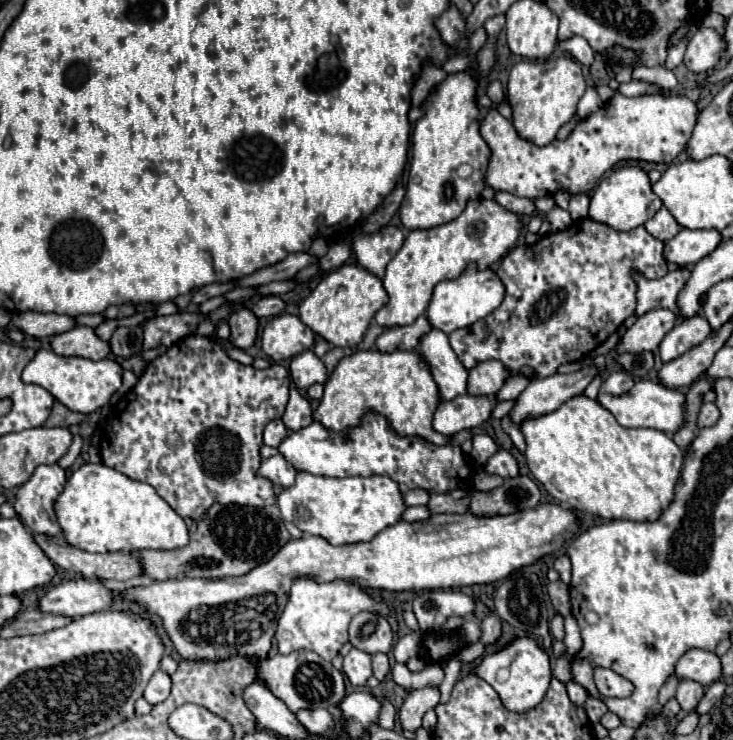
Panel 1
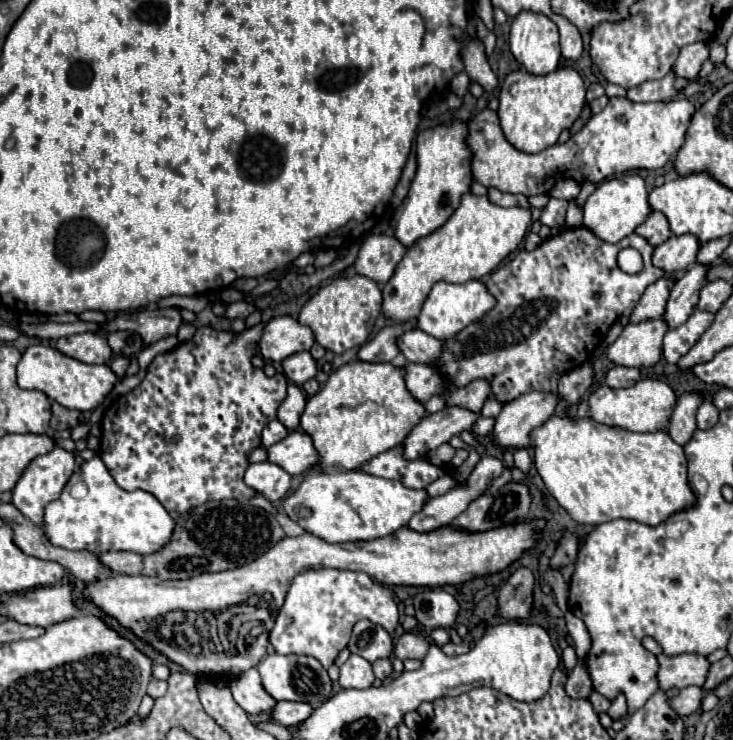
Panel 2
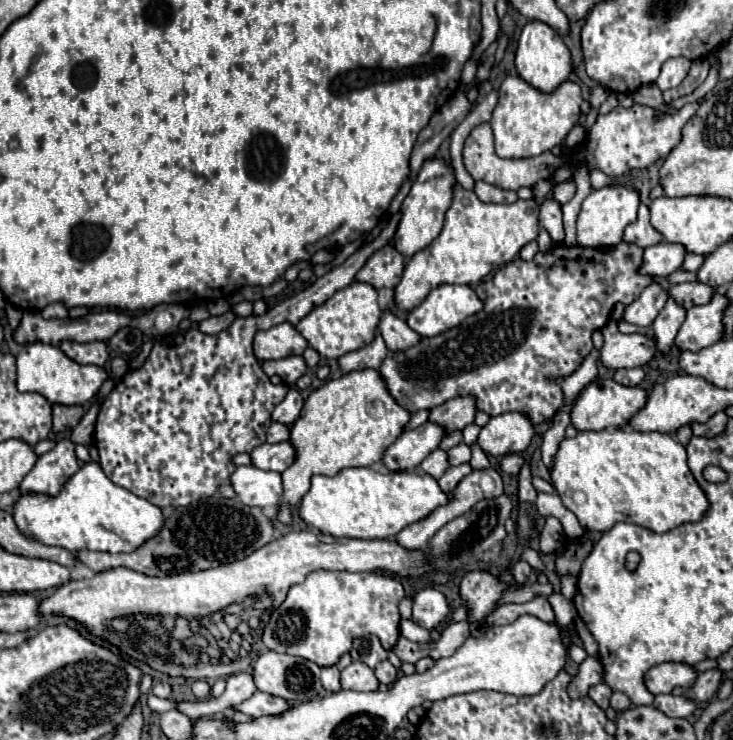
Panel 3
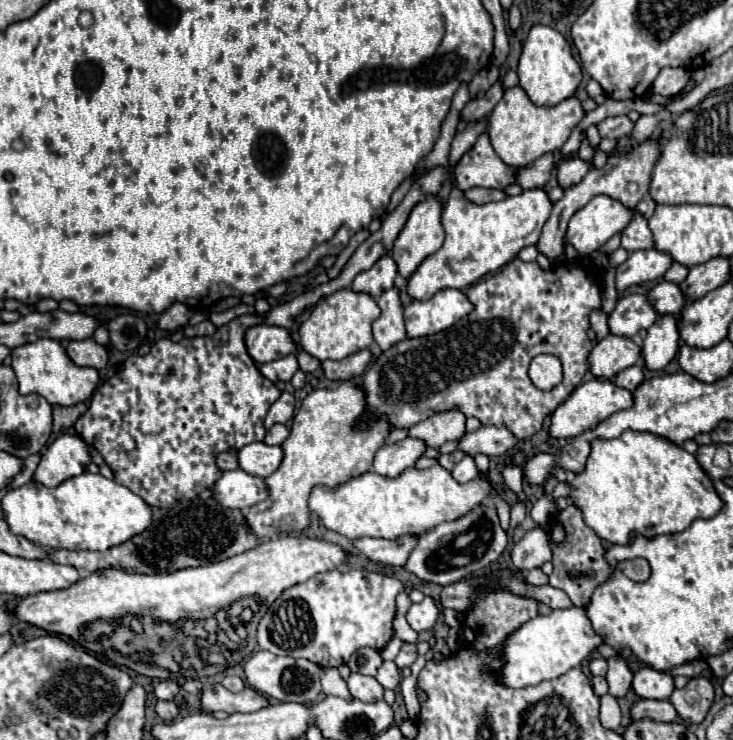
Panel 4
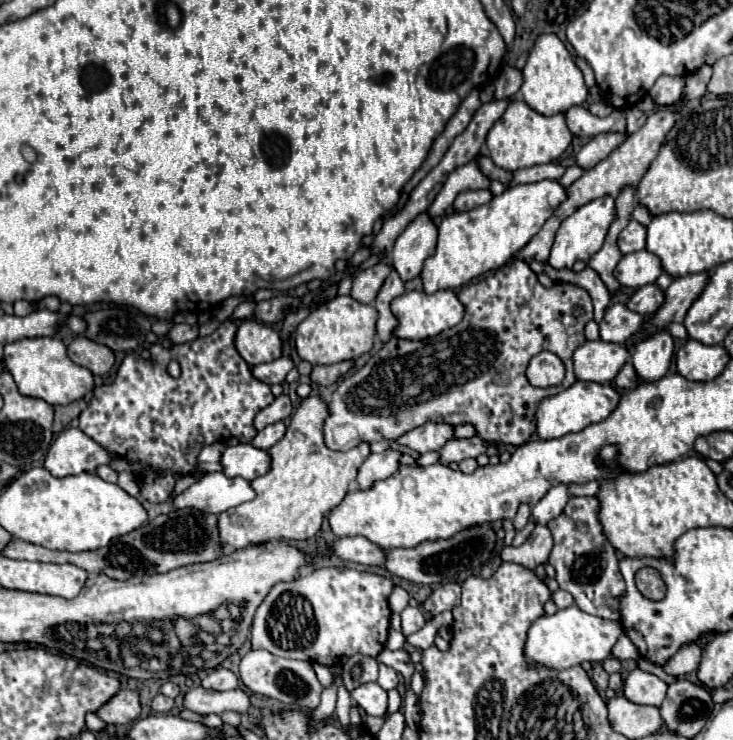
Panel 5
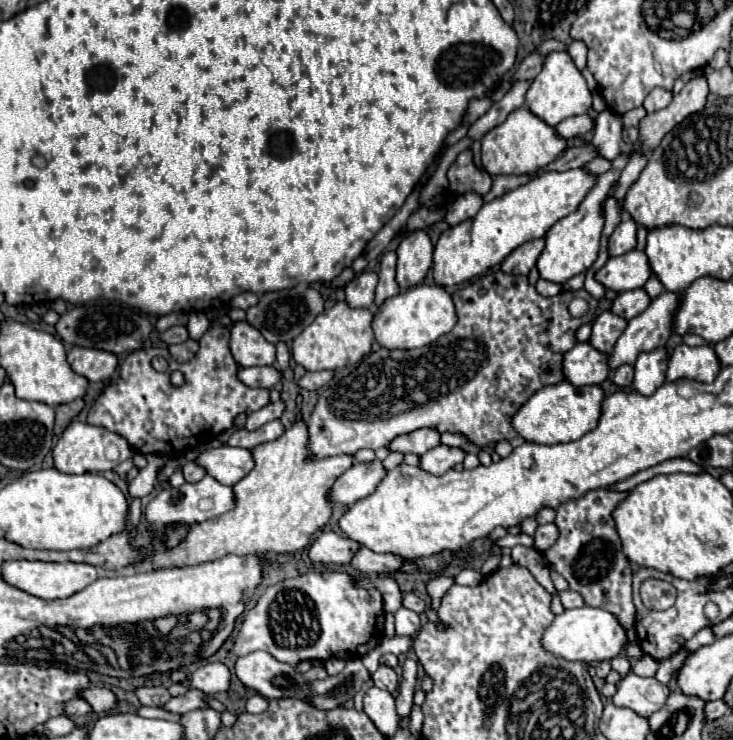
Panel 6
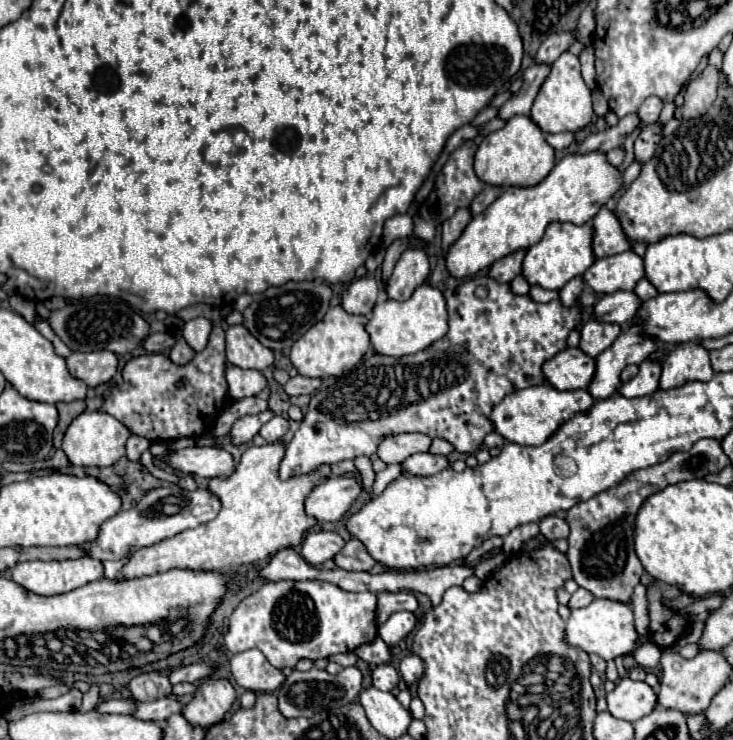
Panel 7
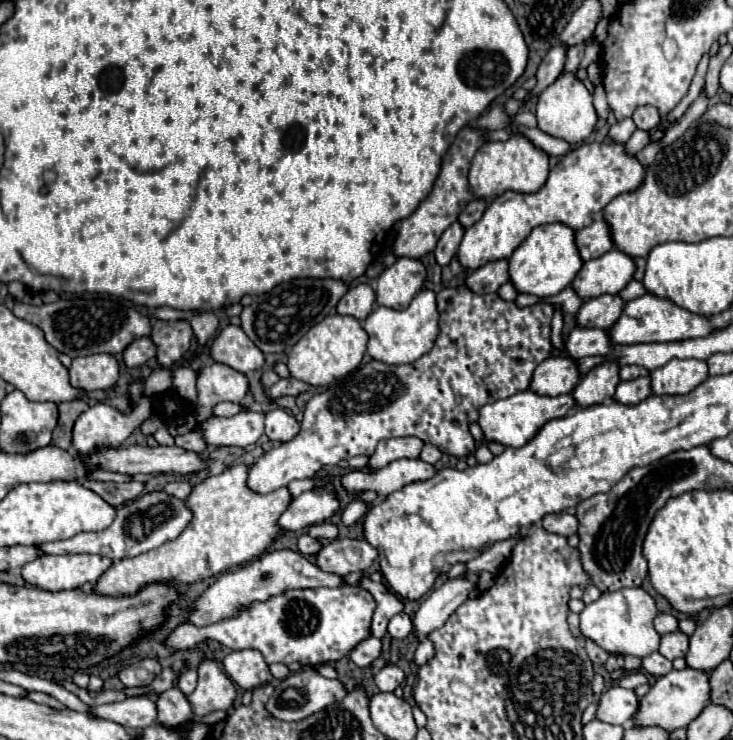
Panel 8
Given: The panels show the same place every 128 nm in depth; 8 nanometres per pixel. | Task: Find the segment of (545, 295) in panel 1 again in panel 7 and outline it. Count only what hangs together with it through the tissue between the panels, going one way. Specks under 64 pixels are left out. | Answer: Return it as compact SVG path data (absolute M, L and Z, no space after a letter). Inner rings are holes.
M490 276L466 280L454 290L446 290L444 296L448 302L450 324L450 330L444 338L430 344L422 352L402 358L372 354L370 358L362 360L360 366L354 368L350 374L336 378L334 384L318 390L312 396L300 430L286 446L286 456L280 464L282 480L292 478L294 474L306 474L322 464L354 460L356 456L372 456L382 438L402 432L422 432L432 438L444 438L452 442L458 452L476 452L478 448L482 448L486 434L494 432L494 424L490 422L490 410L498 402L502 402L506 394L546 382L546 376L542 374L542 364L554 358L554 354L558 354L562 348L566 348L566 338L580 324L582 316L580 302L570 308L562 306L560 300L540 304L534 302L528 294L514 294L510 284L494 282ZM480 284L488 286L488 296L482 300L474 296L476 286Z

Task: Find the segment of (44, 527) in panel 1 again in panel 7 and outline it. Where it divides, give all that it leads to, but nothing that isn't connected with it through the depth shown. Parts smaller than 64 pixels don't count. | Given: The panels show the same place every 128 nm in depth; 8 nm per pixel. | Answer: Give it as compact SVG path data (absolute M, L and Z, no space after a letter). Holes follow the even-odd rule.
M82 412L74 422L68 426L62 450L68 456L68 462L78 468L108 468L114 466L126 454L126 440L130 432L128 428L106 412Z

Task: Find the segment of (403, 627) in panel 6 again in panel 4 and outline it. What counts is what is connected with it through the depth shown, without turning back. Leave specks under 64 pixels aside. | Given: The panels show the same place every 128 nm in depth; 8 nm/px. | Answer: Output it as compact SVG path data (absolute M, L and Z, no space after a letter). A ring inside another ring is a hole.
M424 596L422 602L410 606L410 610L406 614L406 620L416 632L424 632L424 630L434 628L438 616L440 616L440 610L436 606L436 600L430 598L430 596Z

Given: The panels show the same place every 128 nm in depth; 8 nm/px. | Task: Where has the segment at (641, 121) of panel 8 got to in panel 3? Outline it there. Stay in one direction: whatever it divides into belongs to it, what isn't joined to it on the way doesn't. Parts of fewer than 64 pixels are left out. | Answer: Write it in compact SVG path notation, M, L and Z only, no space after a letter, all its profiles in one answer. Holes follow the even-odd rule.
M670 58L664 66L662 66L662 72L656 80L656 84L660 86L660 90L670 90L670 88L676 88L688 74L690 70L690 60L688 58Z

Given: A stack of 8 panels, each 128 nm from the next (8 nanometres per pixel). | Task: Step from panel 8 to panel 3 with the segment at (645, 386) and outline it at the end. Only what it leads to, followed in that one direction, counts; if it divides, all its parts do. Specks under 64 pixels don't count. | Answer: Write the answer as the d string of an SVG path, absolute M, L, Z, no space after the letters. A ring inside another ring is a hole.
M668 298L666 306L660 310L658 318L652 324L656 346L662 354L666 354L674 346L674 338L678 334L678 328L682 326L684 318L686 318L684 306L678 306L678 302L674 302L674 298Z

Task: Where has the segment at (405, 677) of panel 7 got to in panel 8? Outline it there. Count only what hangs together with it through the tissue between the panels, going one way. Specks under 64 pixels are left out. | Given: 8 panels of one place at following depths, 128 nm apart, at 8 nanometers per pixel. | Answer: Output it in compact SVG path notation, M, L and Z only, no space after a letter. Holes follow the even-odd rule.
M424 638L424 640L418 644L418 648L416 648L414 664L416 664L416 666L424 666L432 656L434 656L434 646L432 646L432 642L430 642L430 640L426 640L426 638Z

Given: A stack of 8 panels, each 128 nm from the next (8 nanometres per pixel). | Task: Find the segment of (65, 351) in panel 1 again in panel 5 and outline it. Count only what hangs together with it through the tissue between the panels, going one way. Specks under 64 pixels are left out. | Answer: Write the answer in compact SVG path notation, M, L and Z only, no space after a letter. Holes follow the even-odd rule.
M76 336L68 346L68 356L74 364L88 368L94 376L106 374L114 366L114 354L108 346L98 346L86 336Z

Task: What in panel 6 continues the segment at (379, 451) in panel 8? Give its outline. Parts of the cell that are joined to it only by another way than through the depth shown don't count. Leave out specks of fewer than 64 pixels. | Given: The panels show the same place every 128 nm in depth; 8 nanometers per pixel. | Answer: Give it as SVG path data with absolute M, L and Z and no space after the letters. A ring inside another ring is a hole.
M420 428L414 430L410 434L402 434L398 438L394 438L390 442L390 450L392 452L412 452L412 454L426 454L428 450L436 448L440 444L440 432L438 430L430 430L430 428Z

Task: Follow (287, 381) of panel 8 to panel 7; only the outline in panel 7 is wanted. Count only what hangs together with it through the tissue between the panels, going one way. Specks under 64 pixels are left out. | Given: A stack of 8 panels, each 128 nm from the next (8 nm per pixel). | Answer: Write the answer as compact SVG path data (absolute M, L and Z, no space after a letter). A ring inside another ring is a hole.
M294 376L286 382L284 390L290 396L300 396L300 394L314 394L316 388L322 384L320 378L306 378L306 376Z

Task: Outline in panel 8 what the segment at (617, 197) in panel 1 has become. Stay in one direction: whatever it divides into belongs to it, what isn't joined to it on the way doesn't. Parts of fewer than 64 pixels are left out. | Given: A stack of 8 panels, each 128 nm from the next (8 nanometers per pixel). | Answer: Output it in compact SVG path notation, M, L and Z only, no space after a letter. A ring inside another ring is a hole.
M544 224L532 230L532 234L510 256L510 280L518 292L548 298L564 290L582 268L582 258L576 248L576 232L566 224Z

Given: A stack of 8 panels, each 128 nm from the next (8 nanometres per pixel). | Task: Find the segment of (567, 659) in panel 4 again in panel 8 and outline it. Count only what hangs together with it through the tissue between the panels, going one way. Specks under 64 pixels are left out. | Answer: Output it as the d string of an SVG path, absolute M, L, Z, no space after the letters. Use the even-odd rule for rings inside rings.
M620 588L616 592L604 592L596 602L588 604L580 612L580 634L586 640L594 640L610 654L630 654L644 658L656 652L660 644L660 634L652 626L656 614L658 610L652 596L642 588Z

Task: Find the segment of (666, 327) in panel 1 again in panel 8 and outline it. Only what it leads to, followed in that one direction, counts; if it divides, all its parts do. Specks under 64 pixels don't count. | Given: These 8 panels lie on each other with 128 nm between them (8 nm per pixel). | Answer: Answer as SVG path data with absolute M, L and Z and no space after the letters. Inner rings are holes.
M552 356L546 358L532 376L530 390L544 396L570 394L580 382L580 370L574 358L570 356Z

